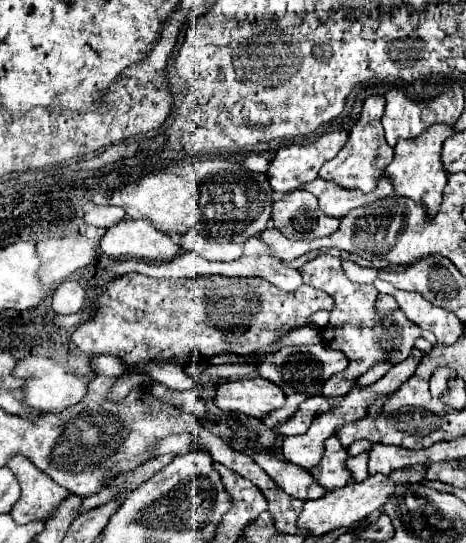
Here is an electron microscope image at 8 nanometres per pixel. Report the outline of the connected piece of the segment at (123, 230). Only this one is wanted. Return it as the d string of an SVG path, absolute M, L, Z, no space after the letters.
M124 218L106 228L106 234L100 240L100 252L112 260L140 258L166 262L180 252L180 246L168 234L152 228L152 224Z

